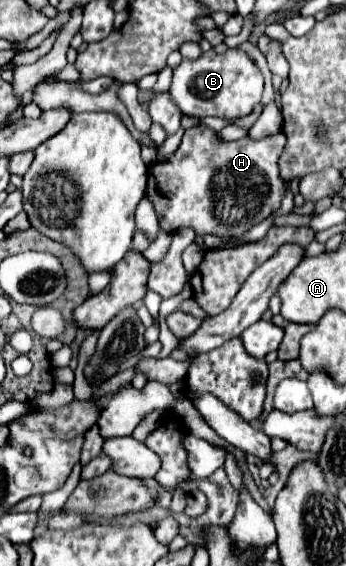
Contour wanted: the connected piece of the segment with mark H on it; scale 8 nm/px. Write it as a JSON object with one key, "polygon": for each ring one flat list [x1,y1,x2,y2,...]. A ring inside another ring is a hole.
{"polygon":[[198,123,186,129,178,149,172,155,156,157,156,163,148,167,148,185,144,197,154,205,160,227,168,233,192,227,196,233,240,235,280,209,284,183,278,177,278,157,282,155,284,145,284,133,274,133,258,141,252,137,244,137,240,141,220,141,216,131,204,123]]}

